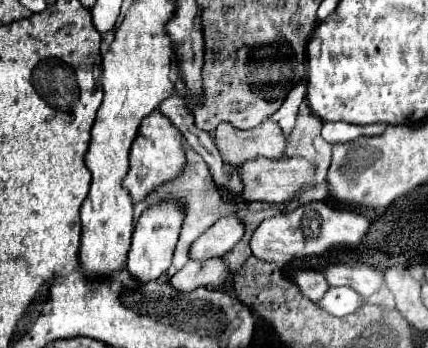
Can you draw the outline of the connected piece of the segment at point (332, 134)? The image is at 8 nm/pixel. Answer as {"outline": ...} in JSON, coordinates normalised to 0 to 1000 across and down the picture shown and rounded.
{"outline":[[[759,351],[750,391],[783,414],[783,408],[815,408],[825,397],[843,397],[843,391],[886,391],[900,379],[900,356],[867,356],[867,362],[834,362],[834,356],[815,356],[815,351]]]}

